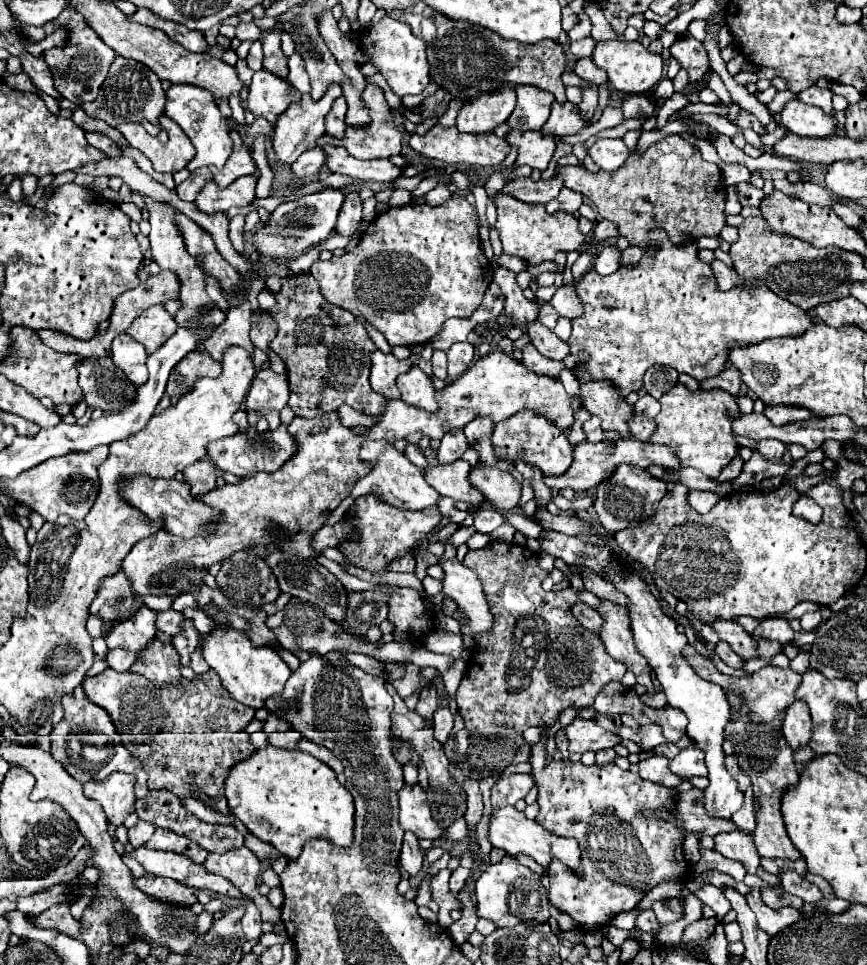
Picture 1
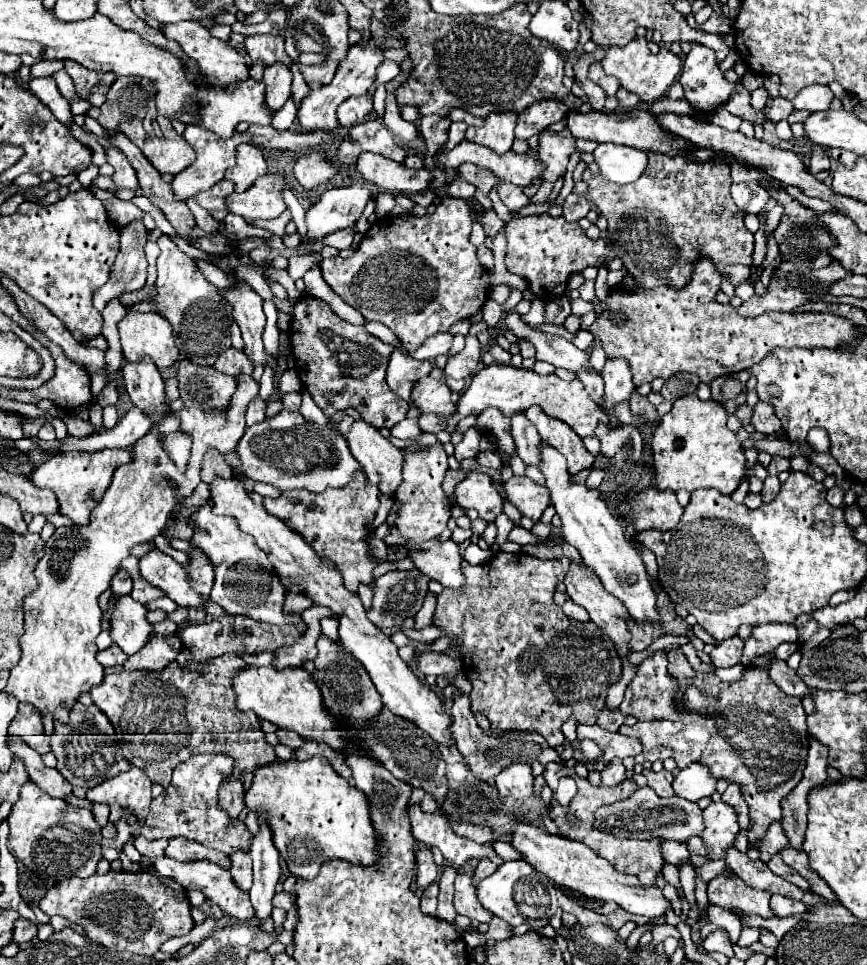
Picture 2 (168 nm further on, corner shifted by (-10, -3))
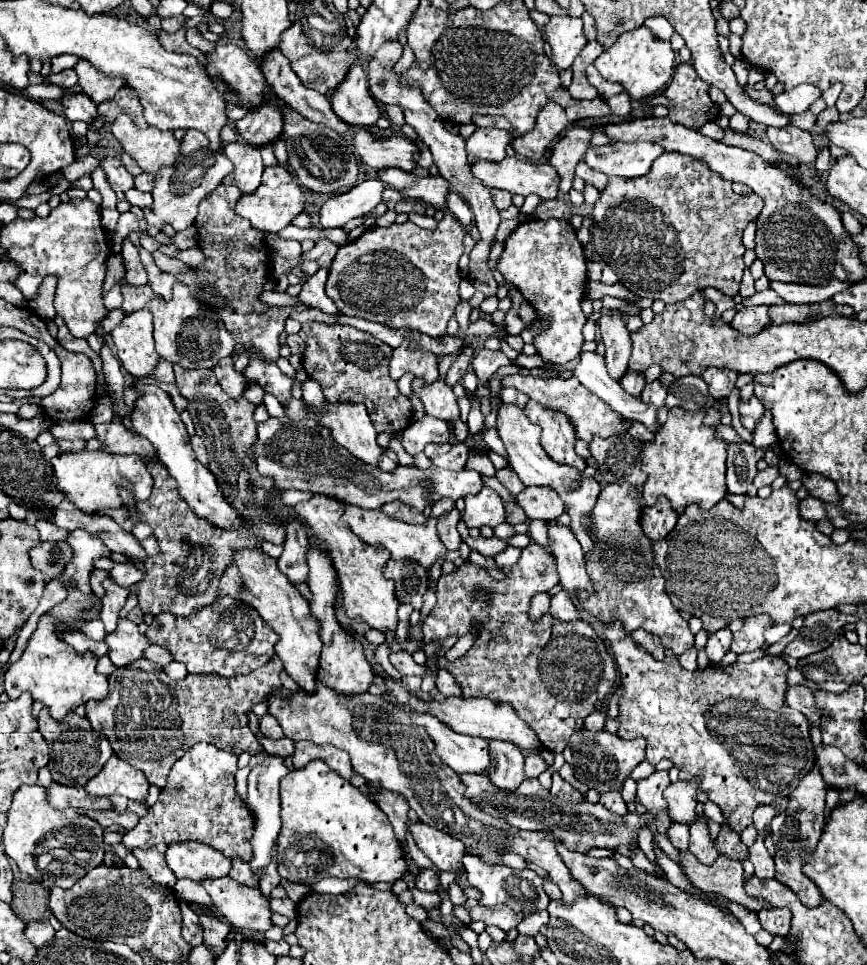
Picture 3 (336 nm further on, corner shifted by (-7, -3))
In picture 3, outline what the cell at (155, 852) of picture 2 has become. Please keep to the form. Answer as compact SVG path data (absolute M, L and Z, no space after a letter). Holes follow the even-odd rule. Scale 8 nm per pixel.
M157 844L155 848L149 848L149 850L137 848L137 850L133 850L133 854L137 856L141 868L151 876L153 882L163 884L163 886L167 886L167 888L173 888L175 882L177 882L177 878L175 878L175 874L171 874L171 870L167 868L165 848L167 848L167 846Z

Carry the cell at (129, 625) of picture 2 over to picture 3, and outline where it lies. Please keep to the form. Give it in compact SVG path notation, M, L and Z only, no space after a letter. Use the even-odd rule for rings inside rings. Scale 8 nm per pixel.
M109 578L103 582L103 588L105 588L105 596L101 598L101 620L105 624L107 634L111 634L111 632L117 632L119 612L129 596L129 590L115 586L115 582L111 582Z

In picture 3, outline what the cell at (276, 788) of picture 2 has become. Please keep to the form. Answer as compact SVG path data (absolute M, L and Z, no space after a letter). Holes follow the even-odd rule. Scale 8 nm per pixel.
M323 760L291 770L281 782L283 828L277 836L277 864L281 878L299 884L315 884L325 876L359 878L365 882L395 882L407 874L403 848L399 846L387 816L359 788L331 772Z

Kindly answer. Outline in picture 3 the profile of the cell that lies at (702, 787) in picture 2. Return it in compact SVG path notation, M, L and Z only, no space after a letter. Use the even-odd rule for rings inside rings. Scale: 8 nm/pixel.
M689 778L689 780L677 780L667 786L663 796L667 800L669 816L673 822L691 824L697 818L695 806L697 806L699 784L701 784L699 778Z

